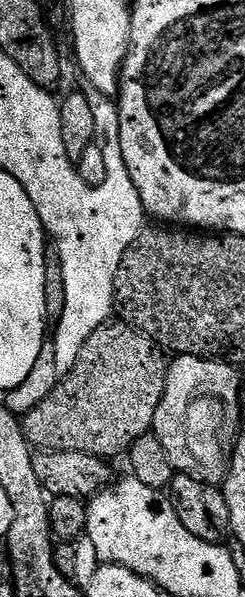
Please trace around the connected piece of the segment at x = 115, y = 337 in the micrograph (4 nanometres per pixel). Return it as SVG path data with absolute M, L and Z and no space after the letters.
M110 319L97 328L87 343L83 343L83 351L79 351L75 367L62 376L55 391L51 391L39 407L24 414L25 438L30 446L41 451L79 451L102 459L128 454L135 439L152 430L159 399L163 399L166 368L166 354L151 338L120 319Z

